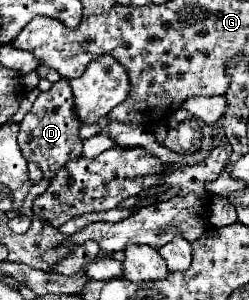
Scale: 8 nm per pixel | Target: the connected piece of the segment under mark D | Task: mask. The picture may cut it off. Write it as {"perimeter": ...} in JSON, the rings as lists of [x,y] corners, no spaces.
{"perimeter":[[[60,79],[52,85],[50,91],[40,93],[32,109],[26,113],[26,117],[20,123],[18,131],[18,145],[26,161],[34,161],[46,179],[54,179],[56,171],[66,165],[68,161],[76,160],[82,155],[82,139],[78,137],[80,123],[74,115],[74,97],[72,89],[66,79]]]}

